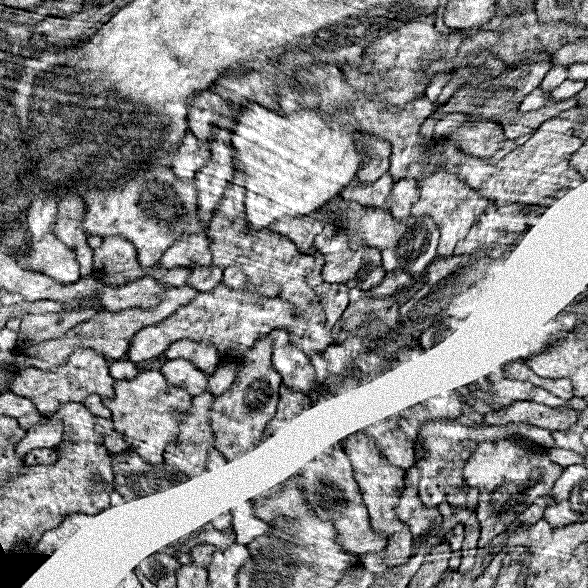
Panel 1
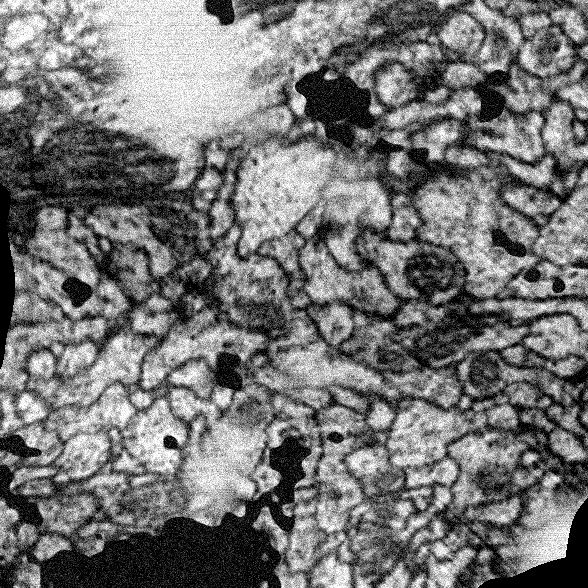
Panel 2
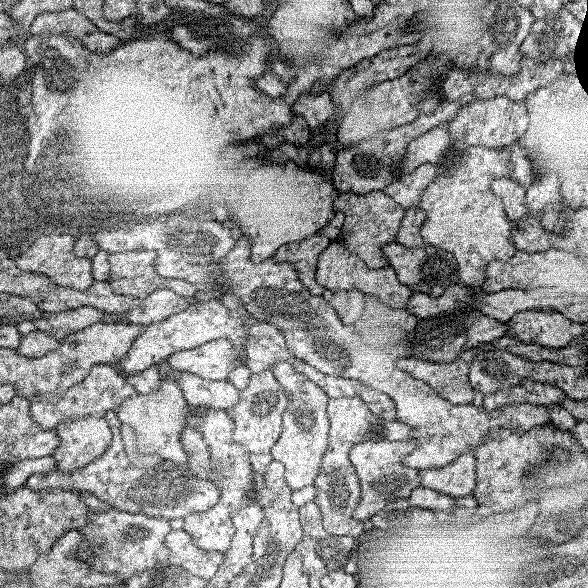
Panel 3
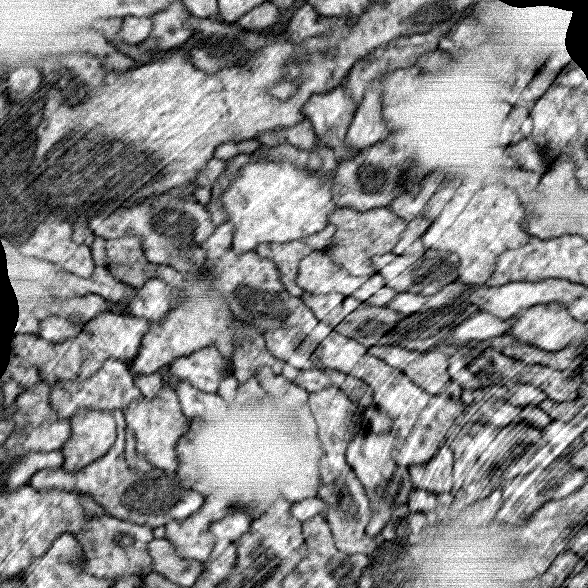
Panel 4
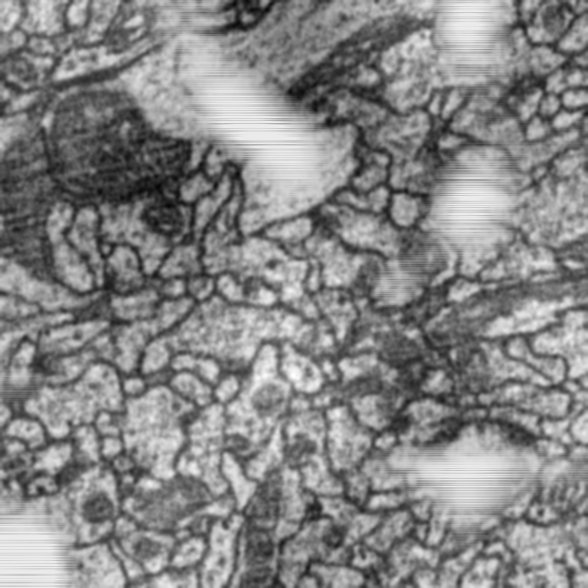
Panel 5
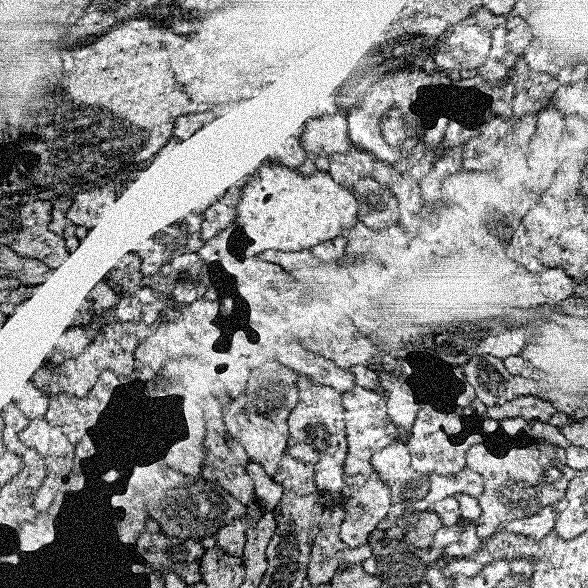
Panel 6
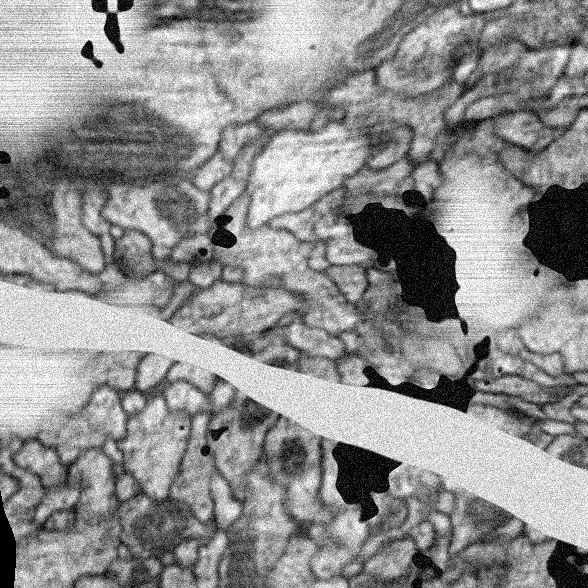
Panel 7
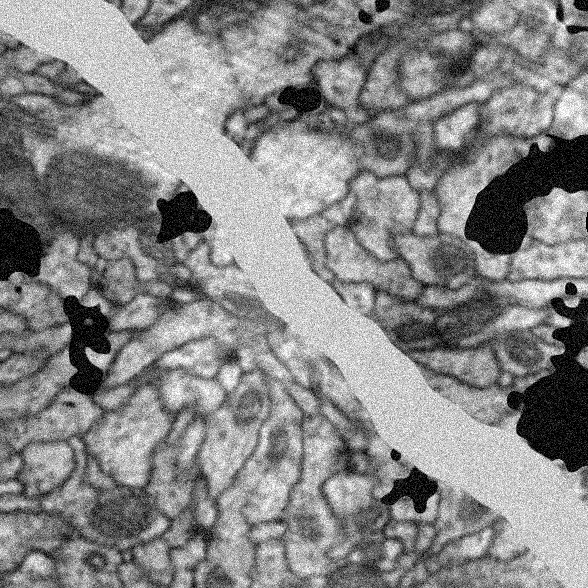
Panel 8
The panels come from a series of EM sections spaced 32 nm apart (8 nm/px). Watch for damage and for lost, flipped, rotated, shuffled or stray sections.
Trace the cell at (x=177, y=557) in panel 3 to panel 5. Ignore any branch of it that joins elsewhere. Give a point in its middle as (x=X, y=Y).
(x=188, y=554)

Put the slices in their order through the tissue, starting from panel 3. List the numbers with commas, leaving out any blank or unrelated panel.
3, 4, 8, 2, 6, 7, 1, 5

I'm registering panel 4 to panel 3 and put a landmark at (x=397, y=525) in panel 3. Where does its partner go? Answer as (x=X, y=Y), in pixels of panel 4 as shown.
(x=402, y=534)

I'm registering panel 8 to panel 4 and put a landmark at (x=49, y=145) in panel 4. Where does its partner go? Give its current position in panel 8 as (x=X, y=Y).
(x=44, y=170)

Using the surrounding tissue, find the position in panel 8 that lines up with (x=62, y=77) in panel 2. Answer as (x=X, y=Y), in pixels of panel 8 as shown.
(x=30, y=101)

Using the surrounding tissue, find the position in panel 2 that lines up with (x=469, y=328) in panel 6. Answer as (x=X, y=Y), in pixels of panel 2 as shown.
(x=465, y=322)

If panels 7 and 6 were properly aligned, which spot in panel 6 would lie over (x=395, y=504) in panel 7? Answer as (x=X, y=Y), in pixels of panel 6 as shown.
(x=417, y=477)

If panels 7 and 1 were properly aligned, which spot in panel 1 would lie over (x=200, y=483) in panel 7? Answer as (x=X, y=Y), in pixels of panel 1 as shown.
(x=199, y=458)

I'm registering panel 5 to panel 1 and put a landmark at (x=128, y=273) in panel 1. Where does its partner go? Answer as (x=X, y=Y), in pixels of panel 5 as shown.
(x=134, y=283)

